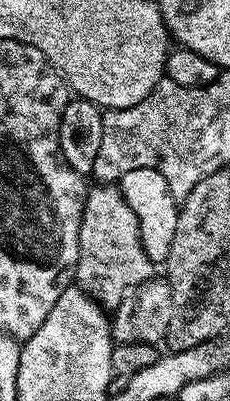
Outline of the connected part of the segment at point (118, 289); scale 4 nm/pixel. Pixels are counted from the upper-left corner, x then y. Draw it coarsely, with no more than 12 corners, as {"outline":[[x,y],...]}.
{"outline":[[120,186],[86,190],[76,278],[102,304],[154,278]]}

